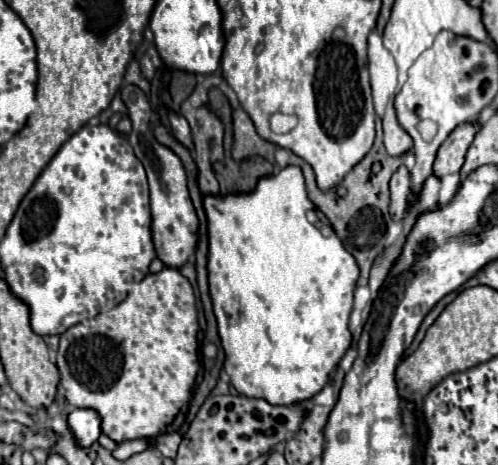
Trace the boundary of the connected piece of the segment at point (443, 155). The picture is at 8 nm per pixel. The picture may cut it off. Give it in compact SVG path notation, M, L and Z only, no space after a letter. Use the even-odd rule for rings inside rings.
M463 124L459 128L455 128L455 132L451 132L451 136L447 136L447 140L439 146L435 164L433 164L433 174L443 178L445 174L457 174L463 166L463 158L465 152L469 148L469 144L473 142L475 132L479 130L479 124Z

